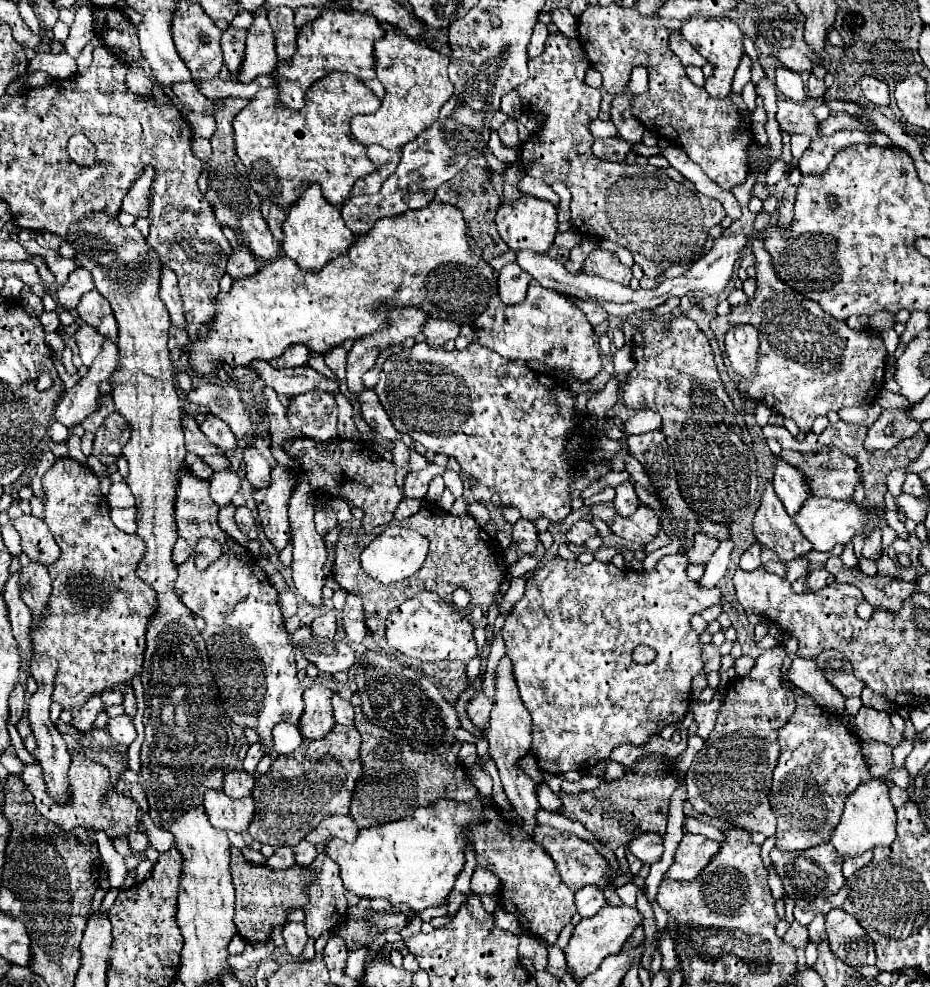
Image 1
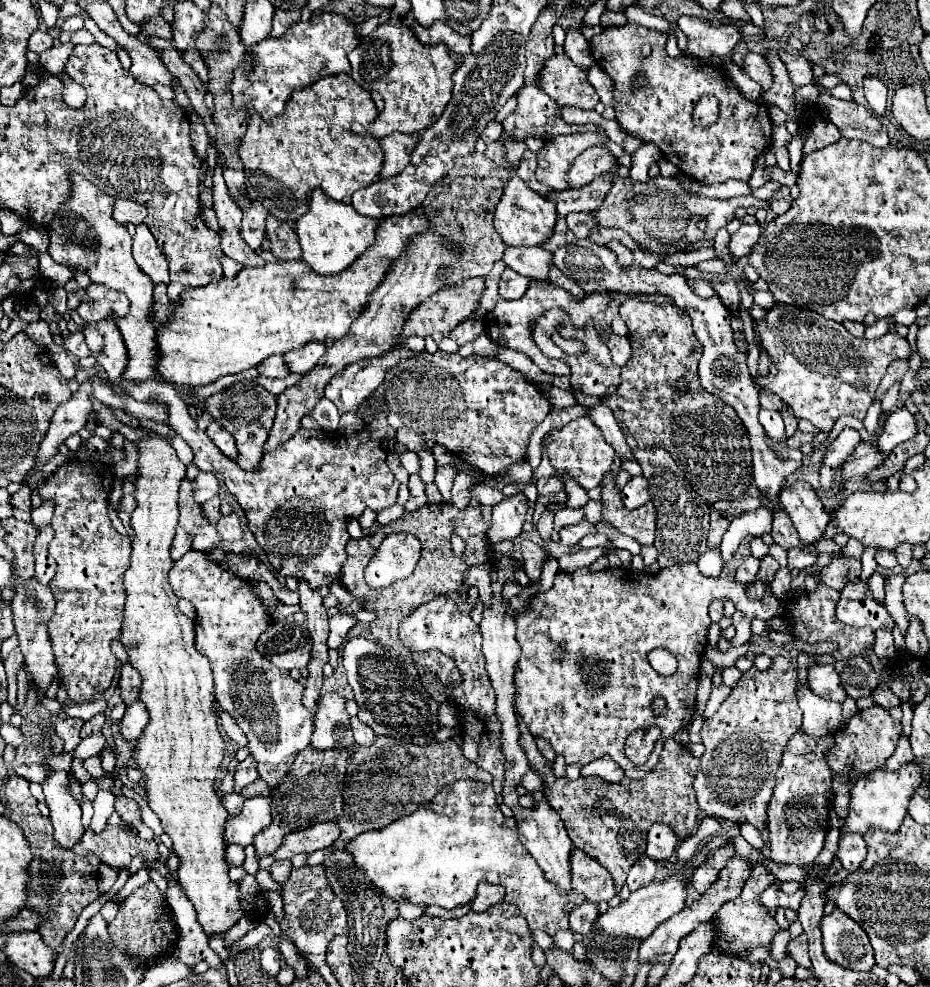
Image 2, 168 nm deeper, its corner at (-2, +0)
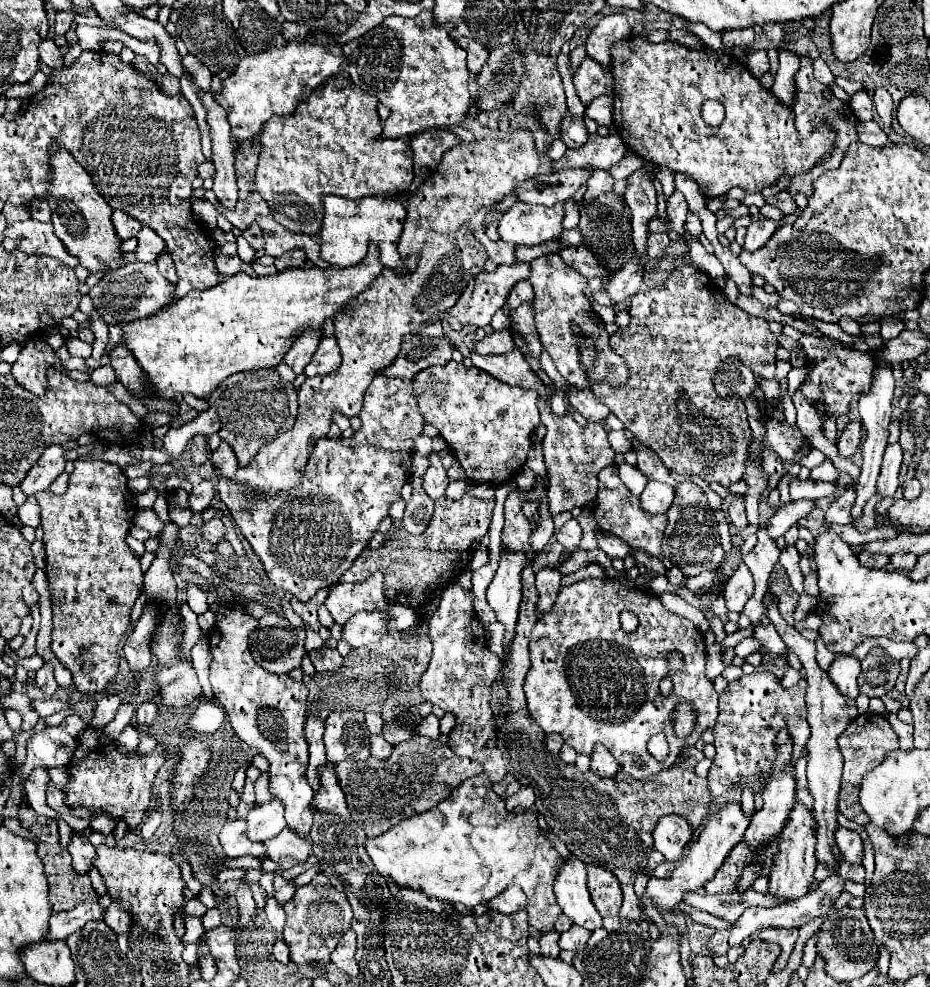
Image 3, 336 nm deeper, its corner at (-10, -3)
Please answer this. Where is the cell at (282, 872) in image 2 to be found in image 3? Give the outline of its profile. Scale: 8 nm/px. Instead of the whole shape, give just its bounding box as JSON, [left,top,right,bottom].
[274,877,294,905]

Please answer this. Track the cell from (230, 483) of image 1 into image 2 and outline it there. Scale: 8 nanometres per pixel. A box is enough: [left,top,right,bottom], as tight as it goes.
[194,472,220,504]

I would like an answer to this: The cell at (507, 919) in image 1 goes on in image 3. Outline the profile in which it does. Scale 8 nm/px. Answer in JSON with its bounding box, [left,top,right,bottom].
[540,931,560,957]

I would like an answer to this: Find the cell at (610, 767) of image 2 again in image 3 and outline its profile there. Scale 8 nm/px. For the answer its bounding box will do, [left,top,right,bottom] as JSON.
[590,745,620,777]

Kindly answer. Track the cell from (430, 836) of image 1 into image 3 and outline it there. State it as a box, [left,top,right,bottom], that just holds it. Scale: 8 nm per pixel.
[366,773,564,933]

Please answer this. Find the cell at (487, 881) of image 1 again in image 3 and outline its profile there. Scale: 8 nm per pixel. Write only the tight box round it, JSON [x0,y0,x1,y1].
[488,885,526,913]

